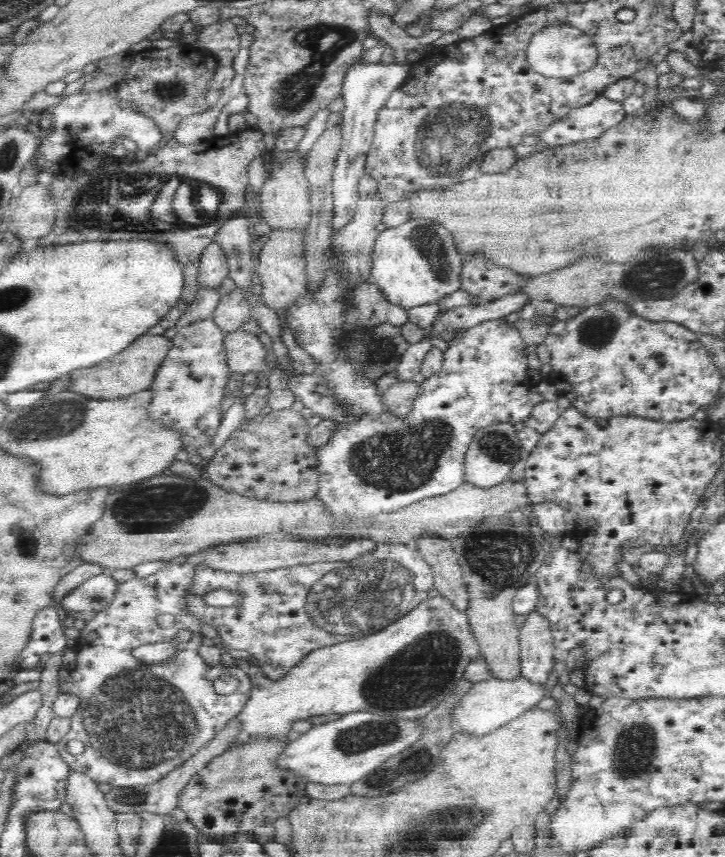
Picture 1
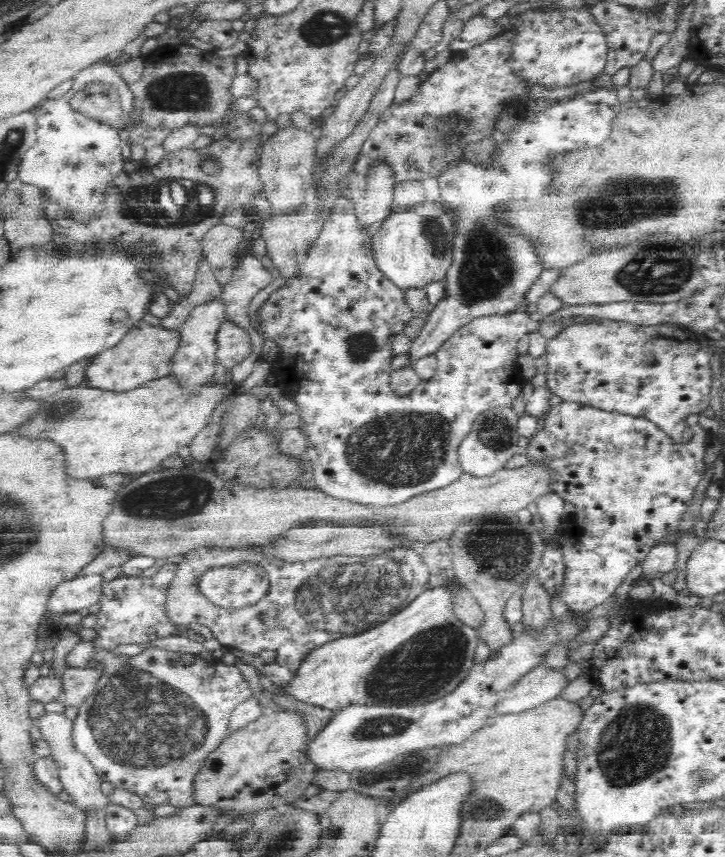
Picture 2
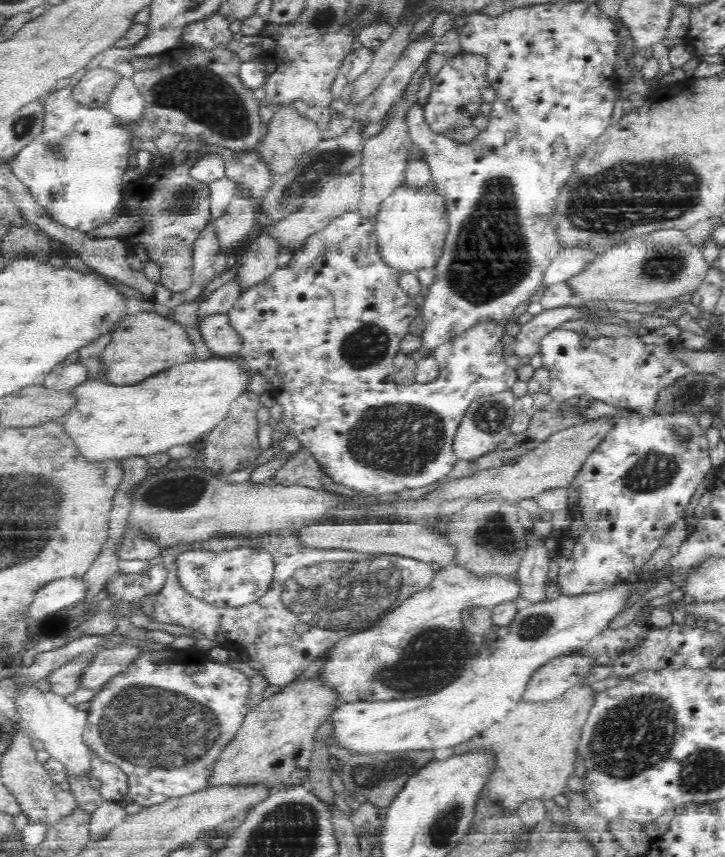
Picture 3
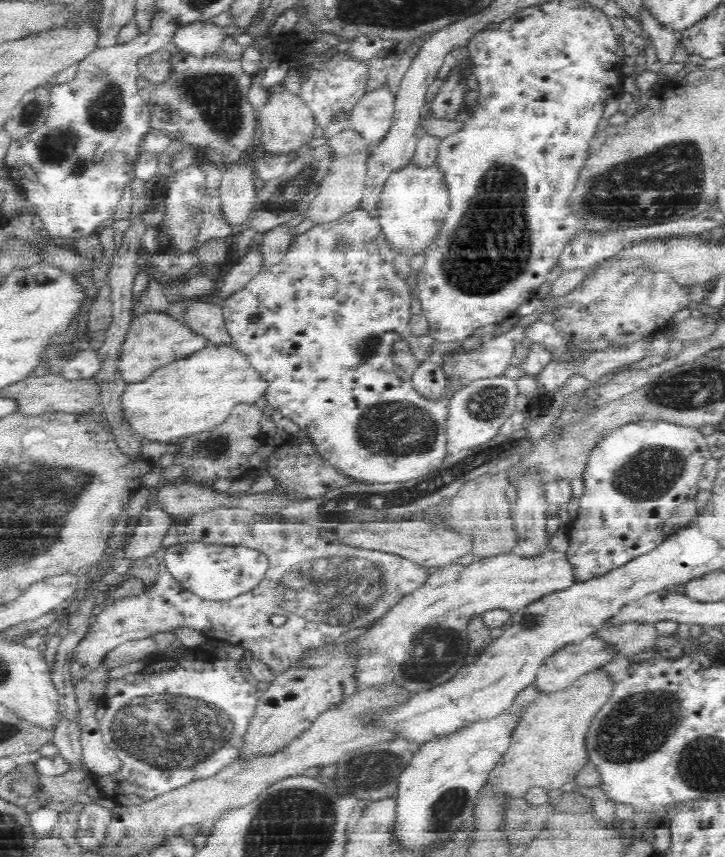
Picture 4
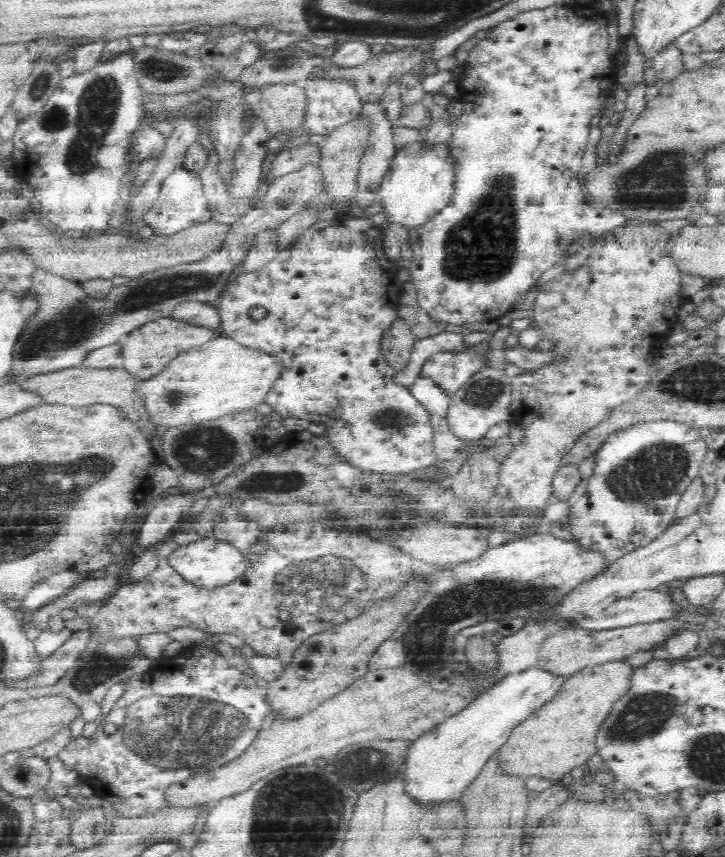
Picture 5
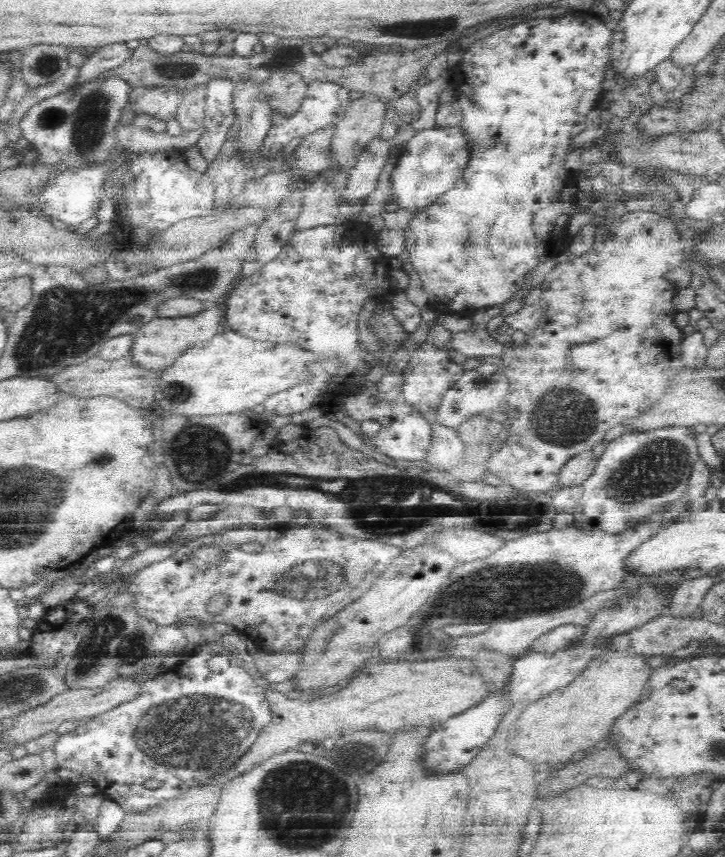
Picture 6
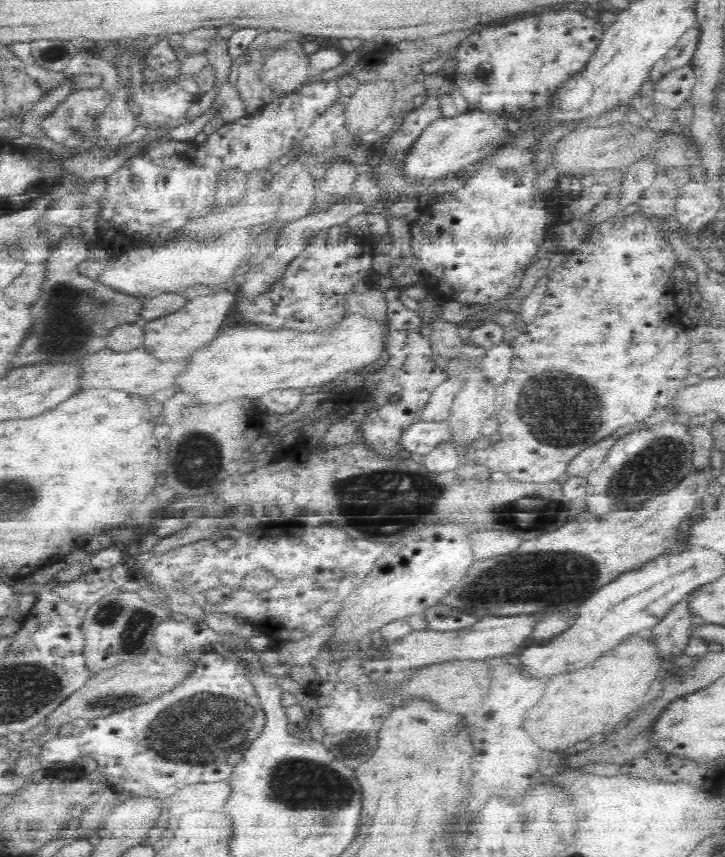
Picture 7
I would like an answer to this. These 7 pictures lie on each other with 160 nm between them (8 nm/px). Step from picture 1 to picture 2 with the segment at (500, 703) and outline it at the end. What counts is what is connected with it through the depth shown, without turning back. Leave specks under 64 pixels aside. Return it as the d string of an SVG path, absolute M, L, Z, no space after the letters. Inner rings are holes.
M542 663L508 692L506 700L498 706L498 714L522 712L540 706L544 702L560 697L561 692L566 690L569 684L570 680L566 678L564 672Z

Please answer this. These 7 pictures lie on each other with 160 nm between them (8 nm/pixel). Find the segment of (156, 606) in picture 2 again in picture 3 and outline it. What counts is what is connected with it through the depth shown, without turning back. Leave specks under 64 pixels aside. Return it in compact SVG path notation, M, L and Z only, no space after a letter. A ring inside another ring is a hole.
M162 564L149 566L144 572L136 574L117 574L105 586L113 600L133 600L141 602L147 593L158 593L166 580L166 569Z

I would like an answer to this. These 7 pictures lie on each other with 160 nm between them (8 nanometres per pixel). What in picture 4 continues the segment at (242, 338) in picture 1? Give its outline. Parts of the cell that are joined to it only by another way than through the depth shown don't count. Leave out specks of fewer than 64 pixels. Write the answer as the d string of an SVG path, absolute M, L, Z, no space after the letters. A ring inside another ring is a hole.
M192 300L186 305L180 319L186 326L196 334L203 334L211 344L231 343L220 305L199 300Z

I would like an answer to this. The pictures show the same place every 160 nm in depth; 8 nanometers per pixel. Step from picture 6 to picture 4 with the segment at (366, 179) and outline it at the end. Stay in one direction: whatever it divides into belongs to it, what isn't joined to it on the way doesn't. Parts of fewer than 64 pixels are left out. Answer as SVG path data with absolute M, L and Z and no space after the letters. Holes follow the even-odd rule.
M386 87L367 92L349 114L349 126L360 132L372 147L378 146L390 132L394 102L395 96Z

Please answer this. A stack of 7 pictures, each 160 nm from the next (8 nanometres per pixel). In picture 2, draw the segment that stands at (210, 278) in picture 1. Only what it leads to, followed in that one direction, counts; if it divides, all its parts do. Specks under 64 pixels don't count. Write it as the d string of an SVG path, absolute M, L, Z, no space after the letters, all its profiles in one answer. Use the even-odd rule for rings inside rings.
M247 218L247 221L242 227L220 222L206 233L201 249L213 268L235 265L238 246L244 240L244 231L251 228L253 219Z

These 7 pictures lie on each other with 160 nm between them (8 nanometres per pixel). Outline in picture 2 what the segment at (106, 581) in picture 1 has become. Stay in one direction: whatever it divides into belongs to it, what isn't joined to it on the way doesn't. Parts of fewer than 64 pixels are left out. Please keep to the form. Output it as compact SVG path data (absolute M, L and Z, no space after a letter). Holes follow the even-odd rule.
M81 574L72 580L64 580L52 588L44 606L50 612L85 612L100 600L102 583L100 575L96 574Z

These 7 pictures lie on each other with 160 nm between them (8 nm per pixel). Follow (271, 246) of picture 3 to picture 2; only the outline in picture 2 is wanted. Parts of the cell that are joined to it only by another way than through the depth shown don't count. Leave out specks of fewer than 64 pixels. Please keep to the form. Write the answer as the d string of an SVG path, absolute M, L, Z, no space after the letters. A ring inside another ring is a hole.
M253 254L244 256L240 262L233 266L232 276L230 281L223 286L223 292L220 294L224 304L226 304L226 320L238 324L248 334L250 343L252 345L252 352L241 362L235 364L230 368L229 372L232 375L231 380L234 384L245 382L247 378L251 377L255 362L260 359L262 347L264 345L264 338L260 336L259 332L250 324L250 317L247 314L249 304L260 292L260 290L269 286L269 284L275 280L276 272L270 265L269 260L265 258L258 258Z

